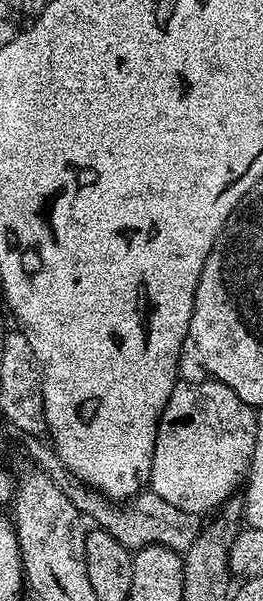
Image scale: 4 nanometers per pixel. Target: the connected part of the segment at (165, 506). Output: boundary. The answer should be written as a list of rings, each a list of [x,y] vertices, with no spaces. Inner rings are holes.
[[[22,434],[20,440],[28,454],[27,459],[47,473],[54,484],[62,490],[62,494],[65,494],[66,498],[74,503],[75,508],[83,517],[92,518],[94,520],[92,522],[97,527],[103,528],[105,532],[109,532],[112,537],[117,538],[122,546],[135,550],[157,544],[183,554],[198,538],[202,527],[199,515],[170,505],[151,490],[141,490],[135,496],[128,497],[127,500],[115,503],[97,492],[96,489],[80,484],[77,476],[62,462],[55,448],[43,437]]]

